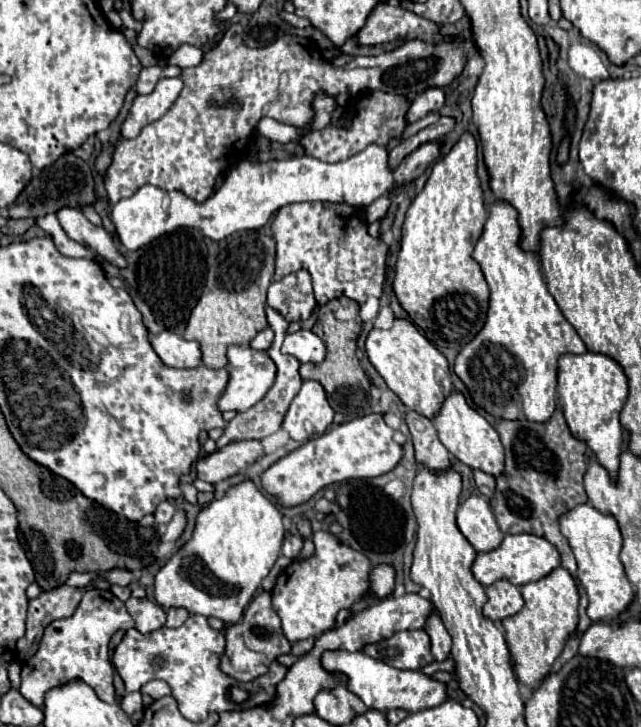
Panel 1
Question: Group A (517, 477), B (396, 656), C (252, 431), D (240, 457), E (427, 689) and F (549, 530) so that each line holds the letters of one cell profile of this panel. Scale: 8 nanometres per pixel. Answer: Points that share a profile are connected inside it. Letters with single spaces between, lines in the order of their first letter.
A F
B
C
D
E

